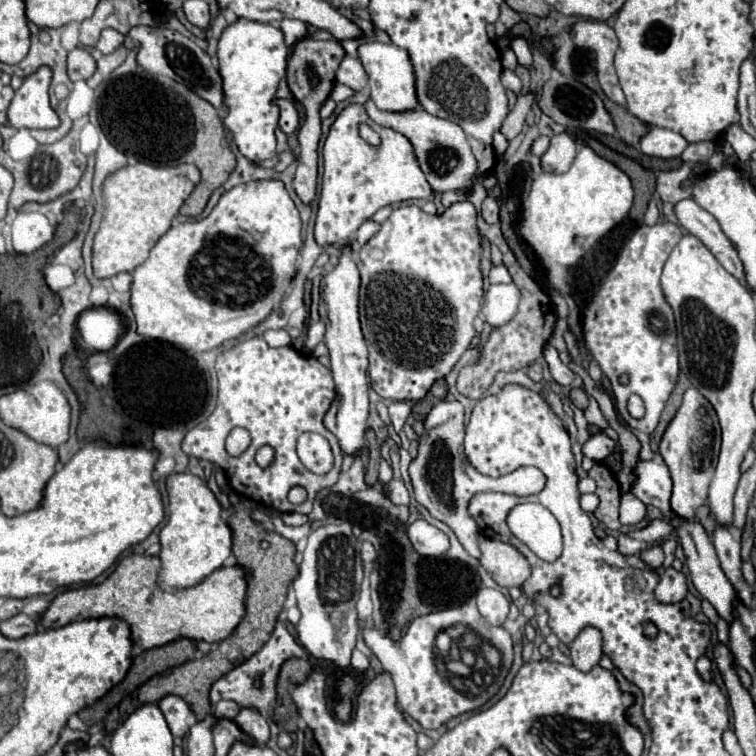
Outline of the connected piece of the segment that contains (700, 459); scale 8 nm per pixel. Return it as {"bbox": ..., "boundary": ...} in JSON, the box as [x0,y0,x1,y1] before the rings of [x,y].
{"bbox":[660,386,720,518],"boundary":[[[694,386],[686,390],[680,410],[668,424],[660,442],[660,454],[674,480],[674,490],[670,498],[672,510],[678,516],[694,518],[698,506],[702,506],[708,498],[708,484],[712,482],[716,460],[720,454],[720,424],[716,410]]]}

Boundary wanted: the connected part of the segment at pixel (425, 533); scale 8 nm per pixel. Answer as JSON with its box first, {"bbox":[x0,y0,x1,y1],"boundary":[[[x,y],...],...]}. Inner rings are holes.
{"bbox":[408,520,450,558],"boundary":[[[416,520],[414,524],[410,524],[408,536],[410,536],[410,542],[416,548],[416,552],[420,552],[422,556],[438,558],[450,550],[448,536],[442,530],[438,530],[436,526],[428,524],[426,520]]]}

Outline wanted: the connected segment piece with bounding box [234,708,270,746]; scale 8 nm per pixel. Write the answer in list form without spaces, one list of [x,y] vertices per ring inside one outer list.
[[[242,708],[240,714],[234,718],[234,722],[246,732],[250,734],[258,746],[266,746],[268,738],[270,738],[270,728],[268,728],[268,722],[254,710],[248,710],[248,708]]]

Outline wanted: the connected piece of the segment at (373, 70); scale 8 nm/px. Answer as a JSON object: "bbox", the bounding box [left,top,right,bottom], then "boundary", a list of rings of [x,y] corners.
{"bbox":[358,40,418,112],"boundary":[[[366,40],[358,48],[358,58],[368,74],[370,82],[370,98],[380,110],[386,112],[406,112],[418,108],[418,96],[416,96],[416,78],[414,68],[410,62],[410,56],[406,50],[394,46],[394,44],[382,44],[376,40]]]}

